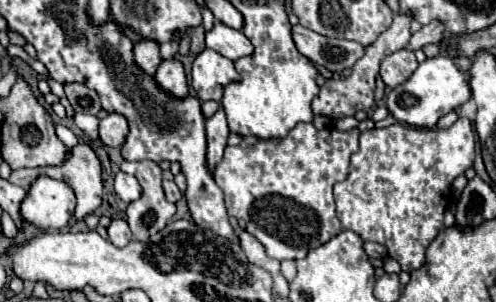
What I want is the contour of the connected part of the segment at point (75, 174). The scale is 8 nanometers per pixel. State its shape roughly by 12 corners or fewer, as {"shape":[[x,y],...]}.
{"shape":[[85,142],[67,150],[65,164],[37,168],[77,196],[77,218],[101,204],[101,162]]}

